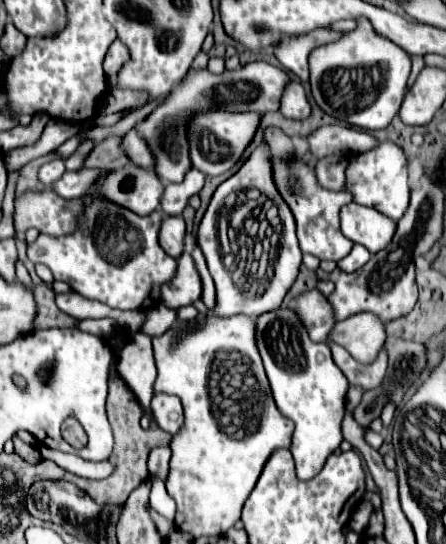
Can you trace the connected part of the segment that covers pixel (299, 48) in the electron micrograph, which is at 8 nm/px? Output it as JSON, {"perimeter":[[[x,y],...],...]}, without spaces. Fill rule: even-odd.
{"perimeter":[[[315,29],[307,35],[295,35],[295,37],[289,37],[289,41],[277,43],[273,47],[273,53],[285,71],[297,75],[305,83],[305,81],[309,81],[309,63],[307,63],[309,53],[315,47],[319,47],[323,43],[331,43],[341,35],[343,33],[339,33],[339,31]]]}

